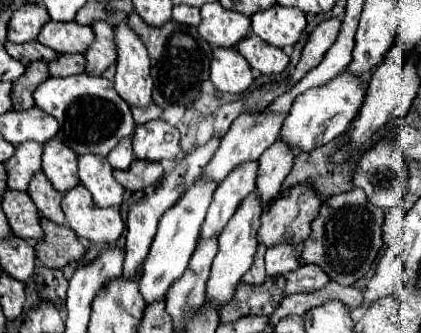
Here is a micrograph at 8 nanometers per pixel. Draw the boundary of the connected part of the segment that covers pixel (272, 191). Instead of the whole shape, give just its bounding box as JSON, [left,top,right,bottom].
[256,139,294,205]

